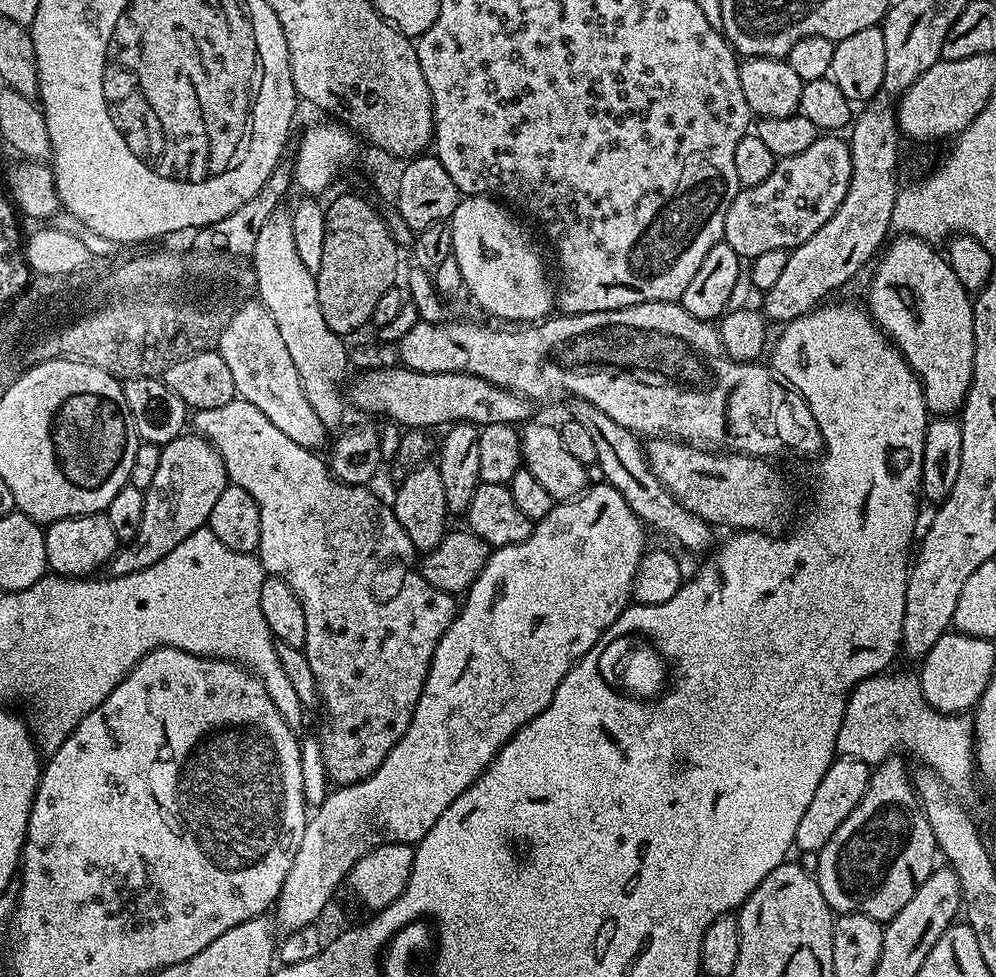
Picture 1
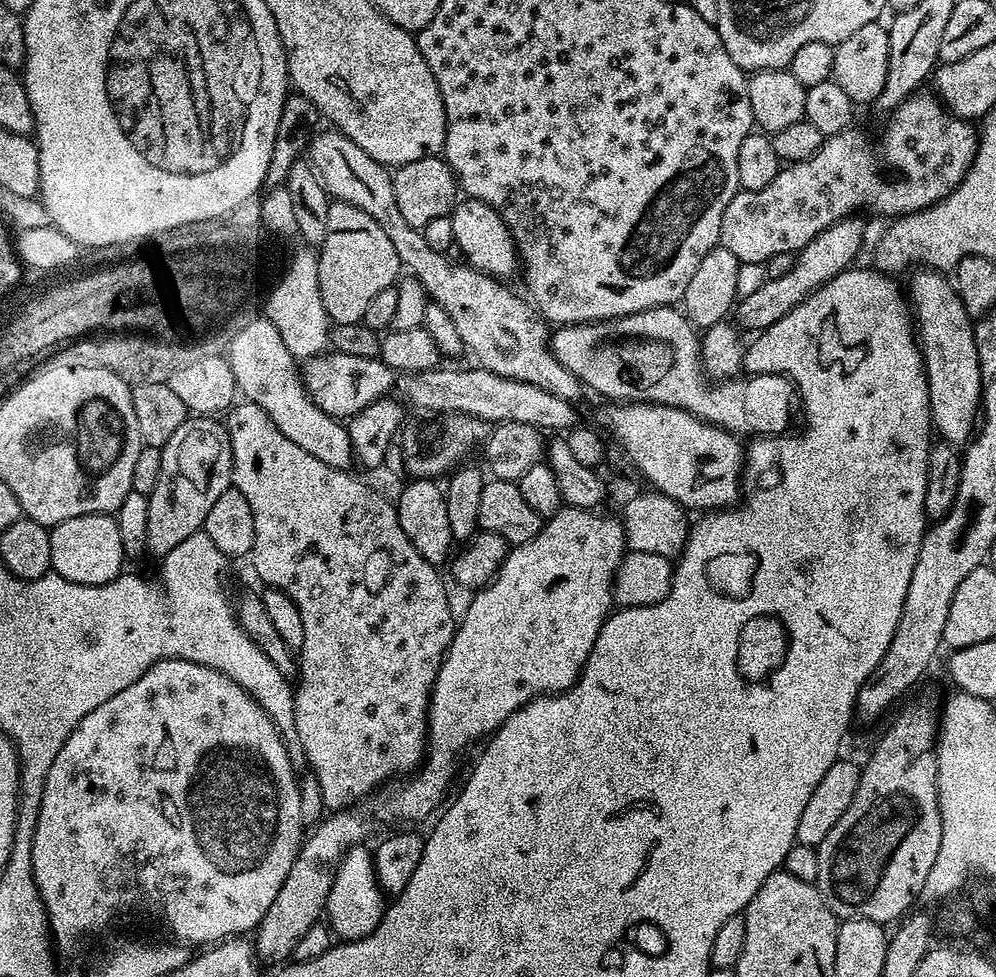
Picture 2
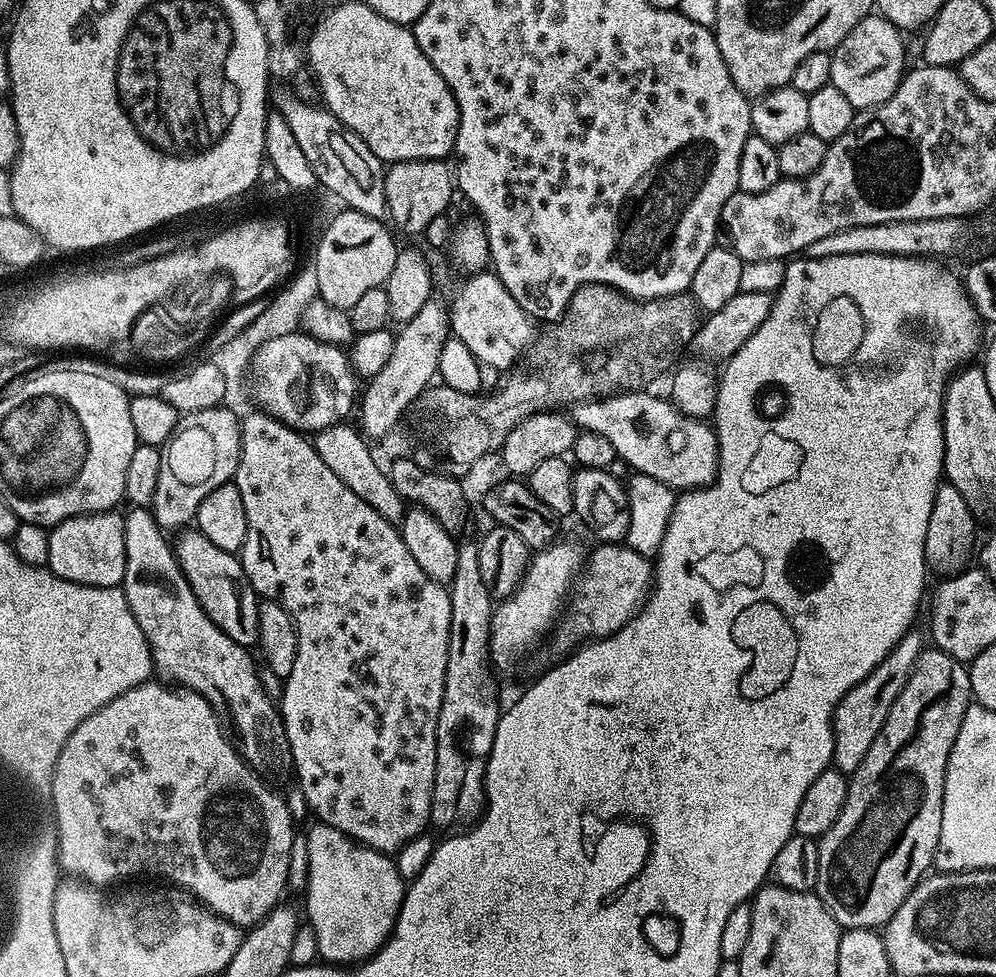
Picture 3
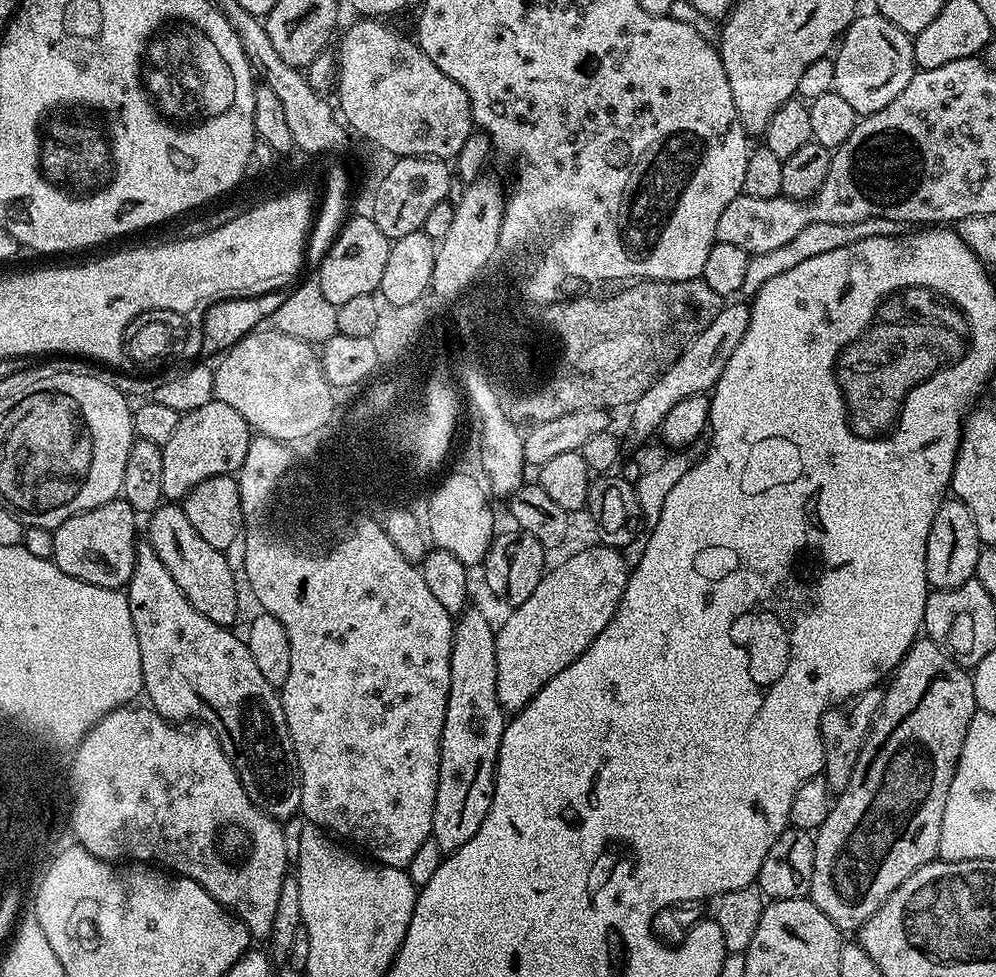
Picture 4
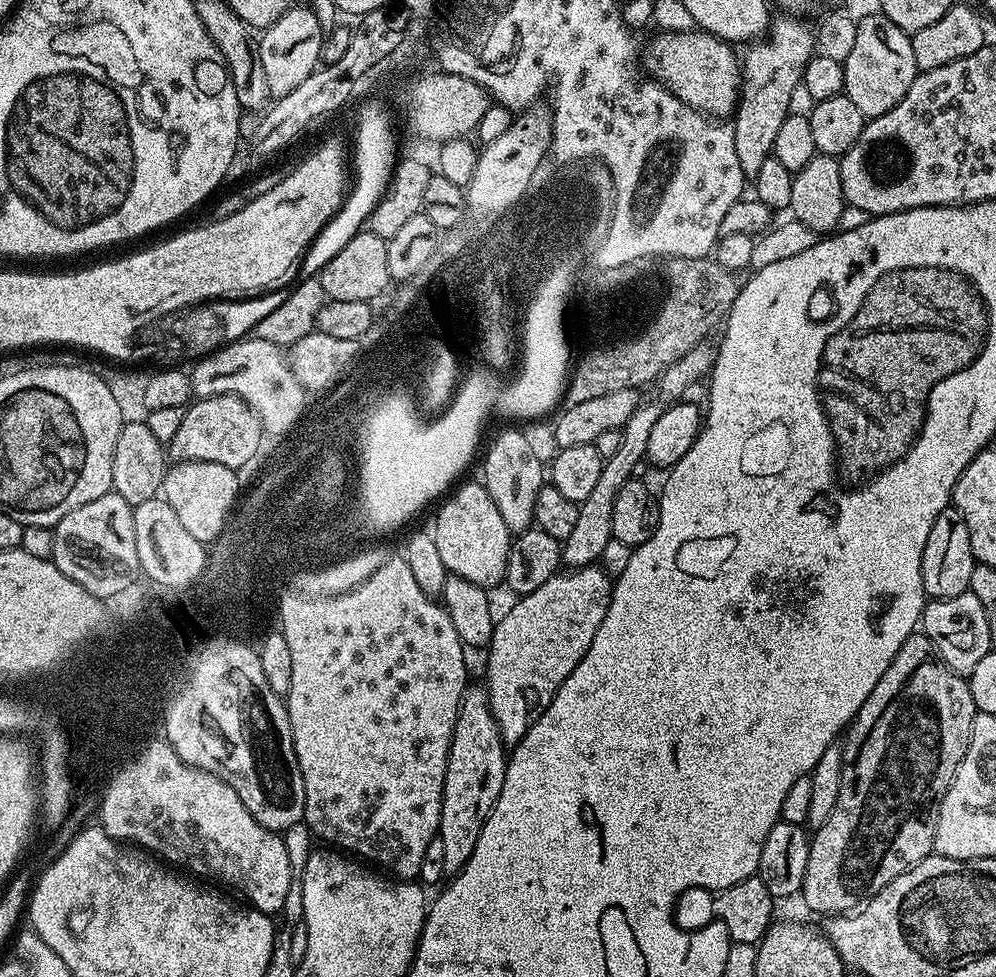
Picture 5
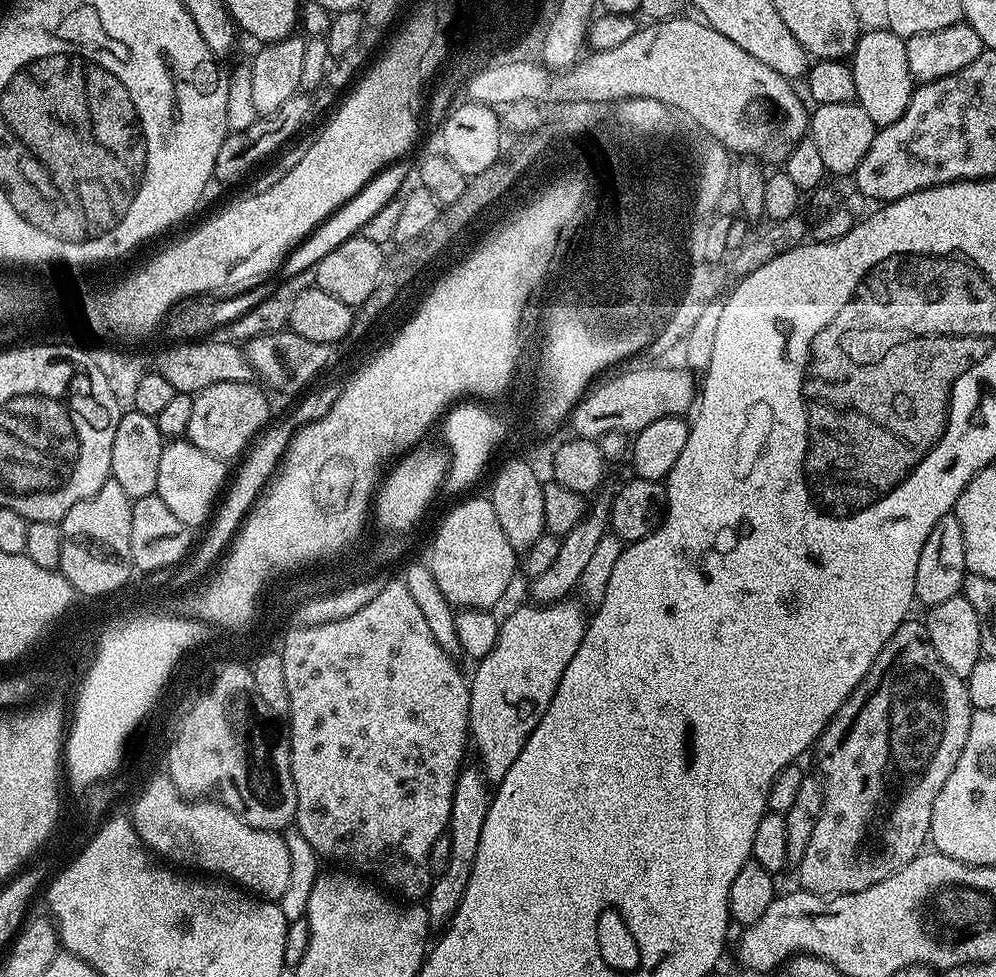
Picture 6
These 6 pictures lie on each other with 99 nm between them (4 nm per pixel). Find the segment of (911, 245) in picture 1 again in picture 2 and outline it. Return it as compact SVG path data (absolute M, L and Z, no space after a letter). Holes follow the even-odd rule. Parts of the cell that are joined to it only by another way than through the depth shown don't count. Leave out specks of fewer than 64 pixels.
M916 270L908 288L906 284L906 296L918 321L935 431L943 443L967 445L974 435L980 411L980 359L973 317L965 310L953 281L935 270Z

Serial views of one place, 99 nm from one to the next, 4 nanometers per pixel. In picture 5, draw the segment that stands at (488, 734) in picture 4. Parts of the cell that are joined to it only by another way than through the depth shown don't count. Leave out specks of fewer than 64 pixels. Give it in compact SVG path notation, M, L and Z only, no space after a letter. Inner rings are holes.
M469 686L464 689L458 710L446 762L446 782L442 790L438 846L442 850L445 873L460 872L470 854L474 854L474 842L478 842L478 834L482 834L484 823L494 810L494 802L498 802L505 763L506 745L500 739L500 731L488 705L488 693L483 687Z

